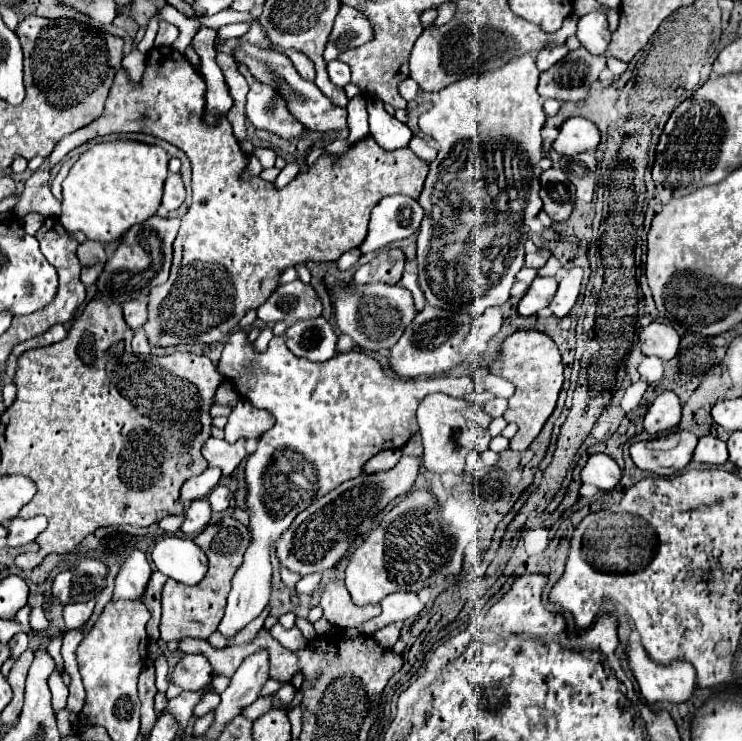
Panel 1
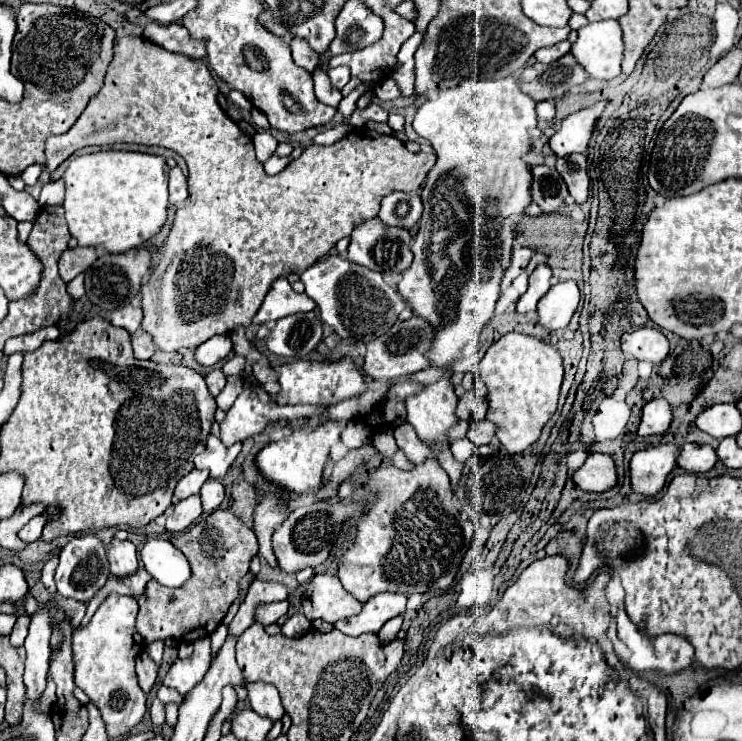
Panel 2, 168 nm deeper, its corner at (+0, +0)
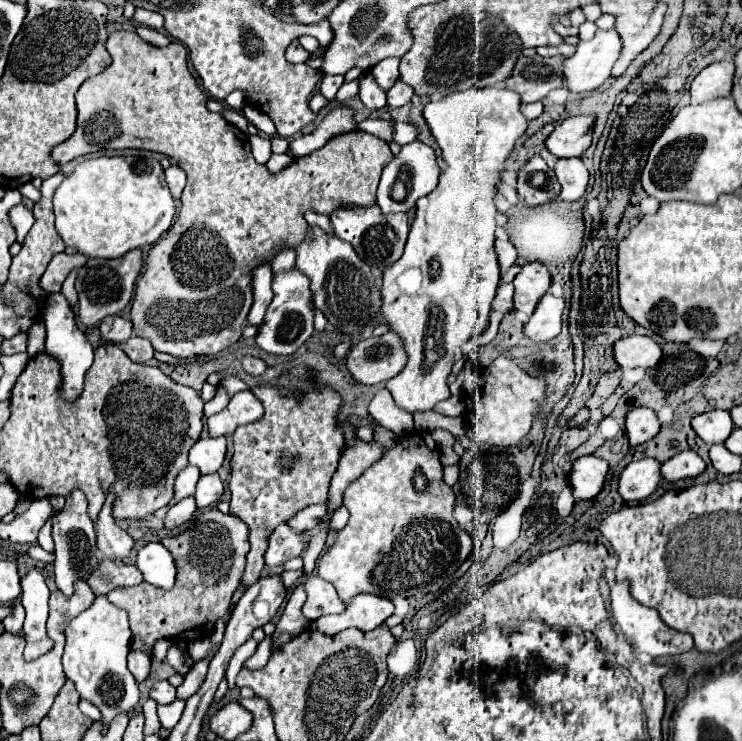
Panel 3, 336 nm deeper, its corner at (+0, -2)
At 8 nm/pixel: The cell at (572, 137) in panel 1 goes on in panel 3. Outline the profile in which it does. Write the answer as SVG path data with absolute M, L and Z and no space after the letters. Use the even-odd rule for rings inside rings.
M594 116L566 118L546 140L546 148L556 158L578 158L592 144Z

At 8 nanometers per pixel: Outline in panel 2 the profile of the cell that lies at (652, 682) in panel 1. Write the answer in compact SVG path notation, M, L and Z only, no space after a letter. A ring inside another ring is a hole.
M618 604L618 614L616 614L616 622L618 622L618 638L630 648L632 656L628 660L628 666L634 670L662 670L664 674L674 674L678 670L688 668L694 662L694 648L692 644L678 634L660 634L660 636L648 636L644 632L644 624L642 622L632 622L624 610L624 604Z

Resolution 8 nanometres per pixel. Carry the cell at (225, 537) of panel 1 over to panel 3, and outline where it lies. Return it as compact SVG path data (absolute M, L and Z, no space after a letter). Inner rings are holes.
M212 506L210 510L200 512L186 532L160 540L178 564L176 586L172 590L162 590L142 582L132 588L116 588L114 592L108 592L108 600L128 612L130 628L144 646L154 646L158 638L178 640L184 644L208 638L216 620L230 608L232 594L240 584L246 554L250 550L248 532L250 530L242 520L238 520L238 516L222 514Z

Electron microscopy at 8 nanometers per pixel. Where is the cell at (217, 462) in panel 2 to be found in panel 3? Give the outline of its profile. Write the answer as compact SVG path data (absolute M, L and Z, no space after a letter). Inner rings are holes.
M200 438L190 450L190 464L198 466L202 474L214 474L222 468L226 458L226 438Z

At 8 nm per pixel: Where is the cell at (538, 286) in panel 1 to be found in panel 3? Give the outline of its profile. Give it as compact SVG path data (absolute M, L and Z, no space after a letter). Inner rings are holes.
M530 262L514 278L514 308L520 314L530 316L540 302L540 298L550 288L550 272L540 262Z

